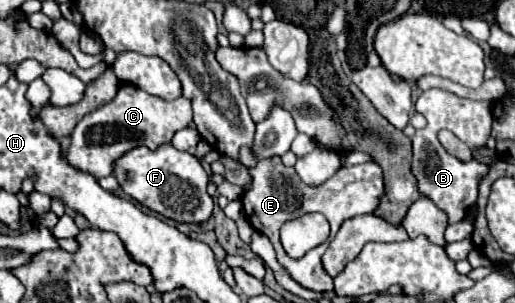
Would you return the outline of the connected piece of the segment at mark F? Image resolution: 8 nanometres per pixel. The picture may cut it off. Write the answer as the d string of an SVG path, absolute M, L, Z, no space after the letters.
M161 145L157 151L135 147L115 163L115 177L121 189L141 205L175 219L177 223L201 223L211 217L211 197L207 193L207 173L195 155Z

